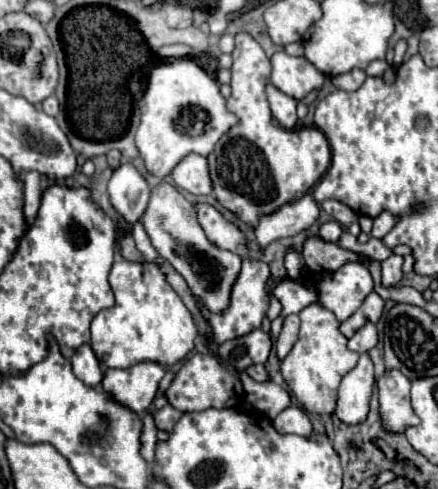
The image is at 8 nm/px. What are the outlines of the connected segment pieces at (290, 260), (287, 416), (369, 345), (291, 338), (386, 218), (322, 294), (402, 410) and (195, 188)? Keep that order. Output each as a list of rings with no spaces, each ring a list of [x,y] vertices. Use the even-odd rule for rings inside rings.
[[[289,249],[287,255],[285,255],[285,267],[287,267],[289,279],[293,279],[293,281],[301,279],[301,273],[303,273],[303,261],[299,259],[299,255],[297,255],[293,249]]]
[[[299,407],[283,409],[271,423],[277,429],[277,433],[281,433],[281,435],[295,433],[295,435],[301,435],[301,437],[309,437],[313,433],[307,413]]]
[[[367,321],[351,339],[349,339],[349,349],[351,351],[357,351],[357,353],[363,353],[363,351],[369,351],[377,345],[377,329],[371,321]]]
[[[287,315],[287,317],[283,319],[281,335],[279,335],[277,343],[275,343],[275,351],[277,351],[279,361],[283,361],[283,359],[289,355],[291,347],[295,345],[297,335],[299,335],[299,317],[297,317],[297,315]]]
[[[383,211],[379,217],[373,219],[373,233],[371,235],[377,237],[377,239],[383,239],[391,231],[393,225],[395,225],[395,217],[391,213]]]
[[[345,263],[339,271],[327,273],[319,285],[319,303],[335,313],[339,321],[349,319],[373,291],[373,279],[361,263]]]
[[[385,371],[385,375],[377,381],[377,389],[379,415],[387,433],[401,435],[407,427],[419,423],[409,401],[411,381],[401,371]]]
[[[187,155],[183,161],[175,165],[171,177],[177,187],[185,189],[191,195],[209,195],[211,179],[207,175],[207,159],[201,155]]]

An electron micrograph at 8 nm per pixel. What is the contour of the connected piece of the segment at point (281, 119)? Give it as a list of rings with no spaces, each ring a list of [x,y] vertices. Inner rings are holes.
[[[267,85],[265,89],[265,95],[267,95],[267,103],[269,103],[269,109],[271,109],[271,117],[285,129],[293,129],[297,125],[297,113],[295,113],[295,107],[297,107],[297,101],[291,99],[289,95],[281,93],[277,87],[273,85]]]

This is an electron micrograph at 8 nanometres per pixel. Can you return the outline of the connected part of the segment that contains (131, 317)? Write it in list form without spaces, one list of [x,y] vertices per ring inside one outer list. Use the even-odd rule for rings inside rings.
[[[119,257],[109,273],[109,283],[115,293],[115,305],[93,319],[89,341],[99,351],[103,367],[127,369],[141,361],[175,365],[195,347],[197,325],[157,263],[143,257],[137,261]]]

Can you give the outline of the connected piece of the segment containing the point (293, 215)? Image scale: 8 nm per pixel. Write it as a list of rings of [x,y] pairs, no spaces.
[[[307,193],[301,201],[287,203],[287,207],[281,207],[275,215],[261,219],[259,227],[255,229],[259,249],[263,251],[275,239],[291,237],[309,229],[319,219],[319,211],[319,203]]]

